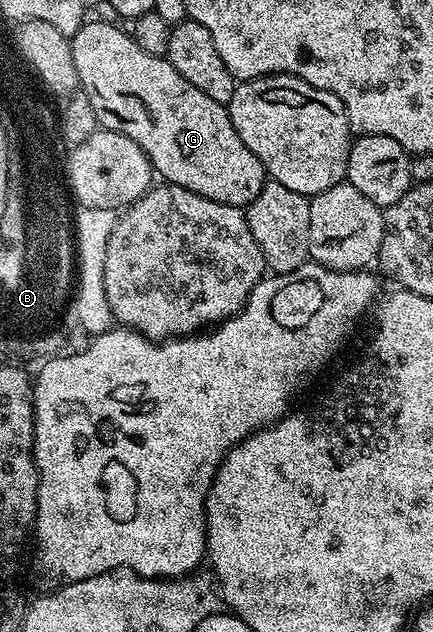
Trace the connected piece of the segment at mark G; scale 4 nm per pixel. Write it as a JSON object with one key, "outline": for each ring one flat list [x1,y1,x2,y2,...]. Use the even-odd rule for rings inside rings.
{"outline":[[86,21,71,36,69,44,71,57,75,57,80,94,85,94,94,117,101,122,98,124,106,131,118,131,131,137,131,141,147,153,154,172,160,178,162,175,166,184,191,189,191,193,199,193,211,201,242,209,255,201,259,189,263,189,267,181,265,166,255,153,251,153,251,149,247,149,247,145,243,145,243,137,239,137,226,104,214,101,207,97,207,93,195,89,195,85,191,85,191,81,187,81,187,77,183,77,183,73,179,73,166,56,152,55,139,49,132,34,113,23]]}

